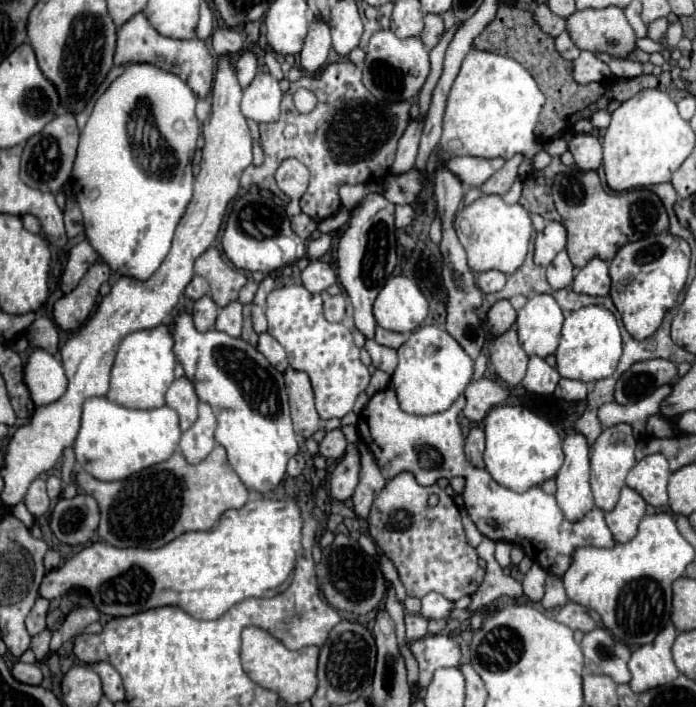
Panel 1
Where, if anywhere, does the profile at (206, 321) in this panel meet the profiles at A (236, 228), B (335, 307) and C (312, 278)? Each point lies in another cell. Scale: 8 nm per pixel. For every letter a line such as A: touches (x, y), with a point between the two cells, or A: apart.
A: apart
B: apart
C: apart

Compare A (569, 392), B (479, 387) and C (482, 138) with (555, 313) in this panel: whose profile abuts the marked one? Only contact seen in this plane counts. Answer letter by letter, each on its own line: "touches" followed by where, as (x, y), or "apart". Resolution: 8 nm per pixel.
A: apart
B: apart
C: apart

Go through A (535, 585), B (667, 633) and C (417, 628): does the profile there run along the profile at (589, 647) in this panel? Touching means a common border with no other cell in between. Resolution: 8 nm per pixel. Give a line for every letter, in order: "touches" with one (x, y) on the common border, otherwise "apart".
A: apart
B: touches (628, 667)
C: apart

